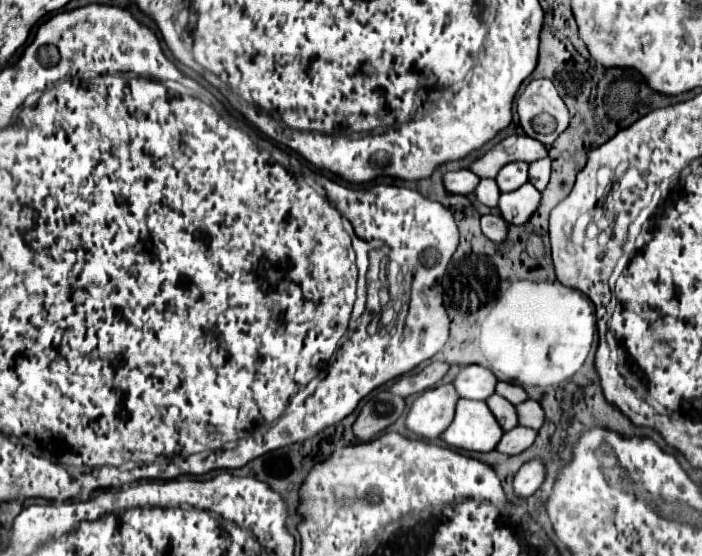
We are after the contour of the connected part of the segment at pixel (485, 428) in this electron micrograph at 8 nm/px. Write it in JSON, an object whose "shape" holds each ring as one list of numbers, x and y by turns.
{"shape":[[459,399,455,419,441,439,457,449,487,453,497,447,503,433,485,401]]}

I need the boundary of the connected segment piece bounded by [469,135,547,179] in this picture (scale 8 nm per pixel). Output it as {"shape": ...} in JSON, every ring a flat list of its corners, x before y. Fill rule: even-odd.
{"shape":[[513,135,495,145,491,151,487,151,481,159,471,163,471,171,479,177,495,179,497,173,513,161,525,161,533,163,537,159,547,157,547,149,543,143,527,137,527,135]]}

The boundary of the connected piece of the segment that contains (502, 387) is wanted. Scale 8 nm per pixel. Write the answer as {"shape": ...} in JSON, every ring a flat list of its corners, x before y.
{"shape":[[497,383,497,393,501,397,505,397,507,401,515,403,515,405,519,405,519,403,523,403,523,401,529,399,527,393,525,393,525,389,519,387,519,385,513,385,513,383]]}

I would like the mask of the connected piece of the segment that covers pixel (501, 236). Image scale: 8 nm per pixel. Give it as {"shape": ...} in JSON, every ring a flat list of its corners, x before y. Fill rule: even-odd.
{"shape":[[483,215,481,229,483,235,493,243,503,243,507,239,507,221,501,215]]}

